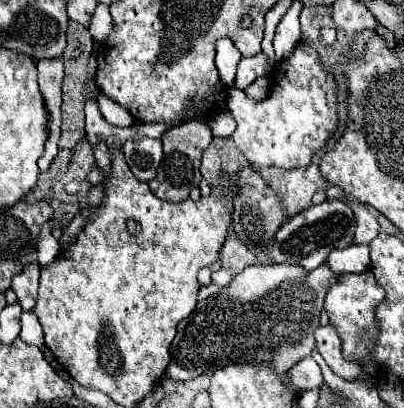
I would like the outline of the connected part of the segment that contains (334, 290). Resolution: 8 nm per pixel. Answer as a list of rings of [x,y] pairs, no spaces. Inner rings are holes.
[[[363,271],[357,275],[345,273],[337,279],[337,283],[331,285],[325,297],[325,309],[329,311],[329,323],[335,327],[343,341],[343,357],[351,359],[361,365],[363,377],[367,381],[375,381],[375,367],[371,363],[371,349],[375,347],[375,339],[379,335],[379,325],[375,319],[375,307],[383,301],[385,293],[379,283],[375,283],[375,277],[371,271]]]

